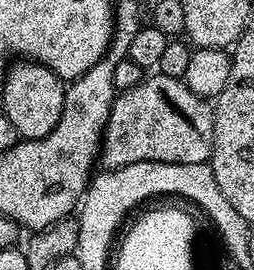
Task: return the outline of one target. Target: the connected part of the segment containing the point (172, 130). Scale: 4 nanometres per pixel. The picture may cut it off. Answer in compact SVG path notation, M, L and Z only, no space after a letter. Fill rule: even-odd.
M151 74L142 84L122 89L116 95L109 122L103 131L101 160L108 169L124 168L133 162L177 162L205 164L213 146L212 105L189 90L182 80Z

